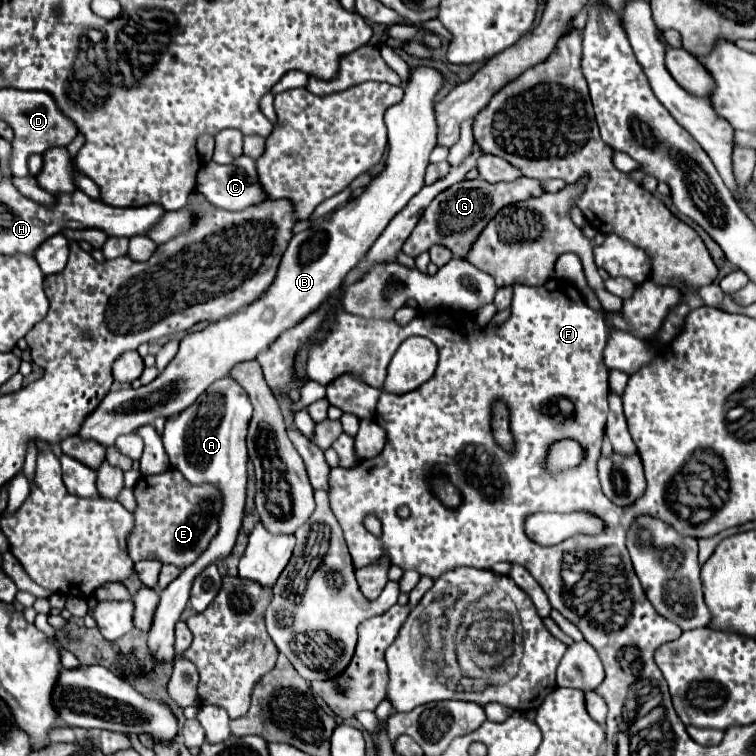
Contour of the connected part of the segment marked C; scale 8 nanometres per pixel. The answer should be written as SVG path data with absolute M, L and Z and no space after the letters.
M241 156L239 160L235 160L233 164L227 164L227 166L209 162L209 168L203 168L201 176L197 176L197 190L203 192L213 206L223 208L223 210L231 210L231 212L245 210L245 208L269 198L267 192L261 188L261 182L257 180L255 162L251 162L249 156Z

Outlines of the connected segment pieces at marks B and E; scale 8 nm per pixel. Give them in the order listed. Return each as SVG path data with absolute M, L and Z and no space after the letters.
M417 66L411 70L409 80L403 86L401 102L393 104L385 112L385 126L389 132L389 156L383 172L371 180L367 190L333 212L331 218L315 222L309 230L291 238L283 260L279 264L277 278L269 290L249 304L245 310L227 318L211 322L199 332L189 332L179 342L177 356L169 366L147 386L123 388L109 392L101 404L83 420L77 432L83 440L95 440L109 448L117 436L135 432L143 424L153 424L157 418L171 418L191 406L215 380L229 376L235 364L255 360L265 352L285 330L299 324L305 316L315 312L345 280L347 272L355 268L369 252L379 232L385 230L389 220L423 188L425 168L429 156L437 144L437 122L433 102L441 92L445 78L431 66Z
M175 468L157 476L141 476L135 484L135 498L135 528L127 538L133 562L157 558L163 564L173 564L183 570L195 562L217 532L217 514L221 510L219 492L209 484L189 484Z

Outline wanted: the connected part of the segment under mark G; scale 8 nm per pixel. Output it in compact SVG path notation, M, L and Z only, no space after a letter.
M481 178L477 180L463 180L453 184L453 188L447 188L445 192L437 194L433 198L433 202L425 208L425 212L421 214L415 230L411 232L411 236L405 240L403 244L403 252L411 258L417 258L419 254L427 252L431 246L441 244L445 248L449 248L453 252L453 256L467 256L471 244L475 244L477 236L483 232L485 224L489 224L489 220L493 220L493 216L515 202L527 200L527 198L535 198L545 194L543 186L539 184L539 180L533 178L517 178L513 182L485 182Z

